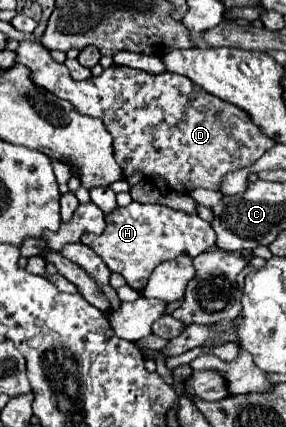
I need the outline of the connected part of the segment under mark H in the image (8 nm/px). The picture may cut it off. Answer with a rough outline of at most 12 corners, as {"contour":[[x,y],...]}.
{"contour":[[133,201],[85,235],[141,291],[159,263],[215,245],[207,221]]}

